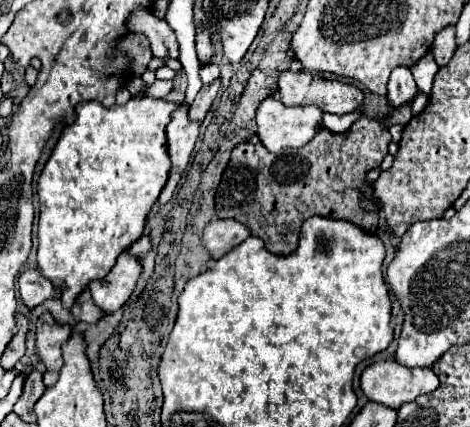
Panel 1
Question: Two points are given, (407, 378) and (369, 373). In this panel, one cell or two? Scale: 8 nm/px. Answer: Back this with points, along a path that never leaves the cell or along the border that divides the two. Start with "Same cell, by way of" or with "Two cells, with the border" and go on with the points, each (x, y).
Same cell, by way of (388, 382)

